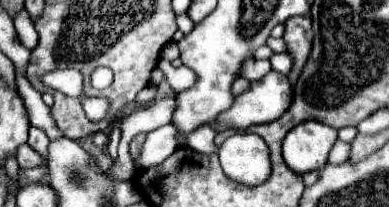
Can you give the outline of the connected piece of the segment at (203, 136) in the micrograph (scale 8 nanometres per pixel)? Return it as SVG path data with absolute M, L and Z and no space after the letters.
M203 124L199 130L195 130L195 134L189 134L187 146L193 148L195 152L211 154L211 152L217 152L217 146L215 146L213 138L215 138L215 130L211 130L211 126Z

